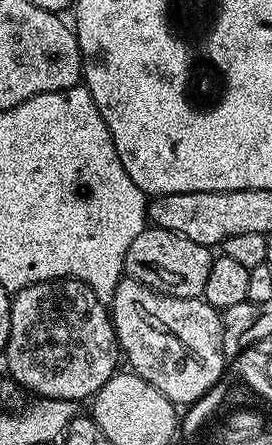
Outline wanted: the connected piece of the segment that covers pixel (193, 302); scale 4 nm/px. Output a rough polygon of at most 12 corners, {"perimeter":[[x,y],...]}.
{"perimeter":[[125,276],[111,317],[128,369],[178,407],[227,365],[221,314]]}

